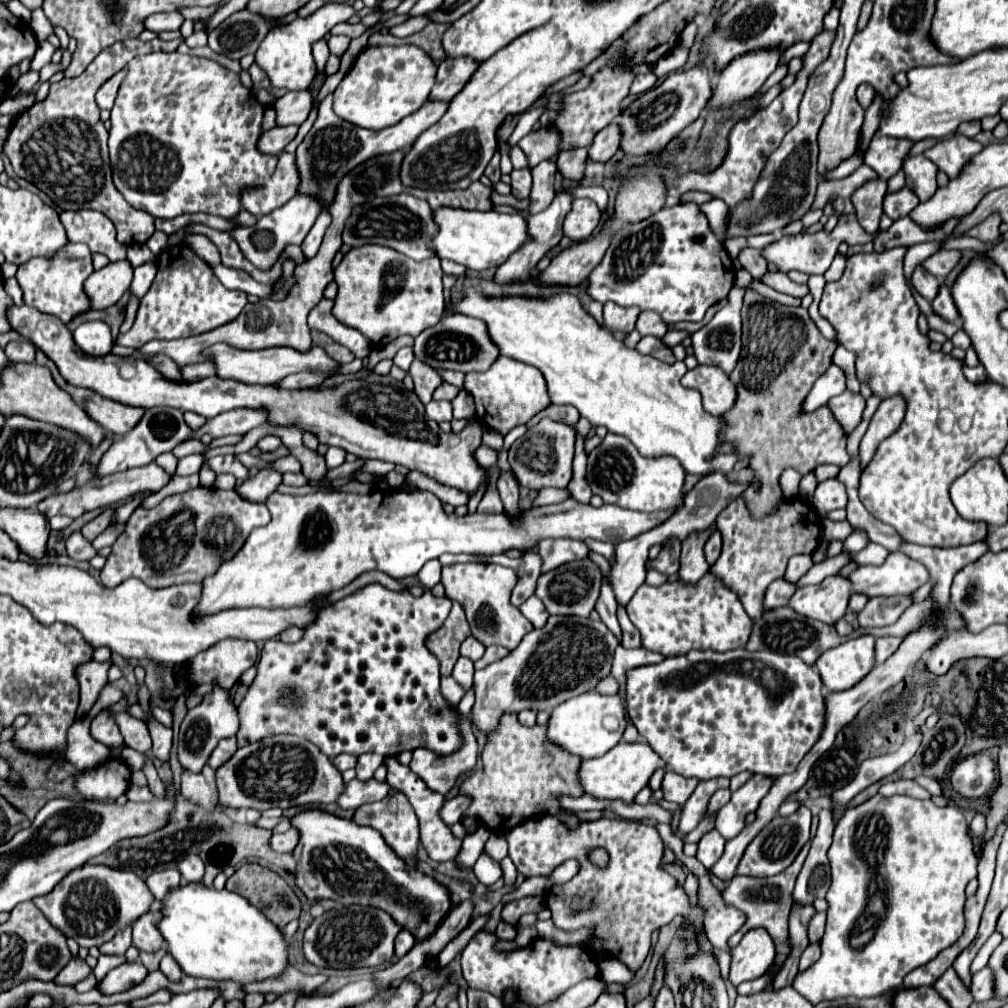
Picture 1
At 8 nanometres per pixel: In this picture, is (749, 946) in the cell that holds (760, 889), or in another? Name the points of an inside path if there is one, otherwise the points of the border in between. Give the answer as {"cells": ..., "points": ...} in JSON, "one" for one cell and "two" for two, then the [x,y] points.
{"cells":"two","points":[[732,949],[739,945],[739,942],[741,942],[743,936],[749,930],[763,927],[771,933],[772,941],[776,942],[774,963]]}

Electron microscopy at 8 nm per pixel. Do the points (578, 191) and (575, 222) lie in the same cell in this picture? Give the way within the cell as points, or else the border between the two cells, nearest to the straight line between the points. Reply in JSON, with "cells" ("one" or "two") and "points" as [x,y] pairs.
{"cells":"two","points":[[574,200],[588,198],[589,200],[595,202],[595,204],[599,207],[599,210],[602,213]]}

